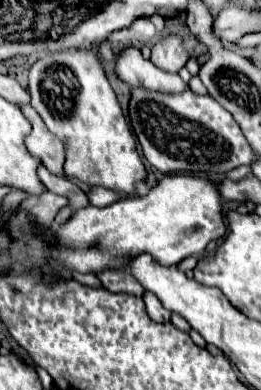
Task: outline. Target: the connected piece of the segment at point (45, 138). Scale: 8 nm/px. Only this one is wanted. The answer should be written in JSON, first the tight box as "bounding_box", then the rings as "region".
{"bounding_box":[19,104,63,176],"region":[[[31,104],[19,106],[19,108],[33,126],[31,134],[25,138],[27,150],[33,156],[41,158],[41,162],[47,170],[51,170],[57,176],[63,176],[63,144],[61,144],[61,140],[57,140],[57,136],[51,136],[51,132],[43,124],[41,116],[31,108]]]}

